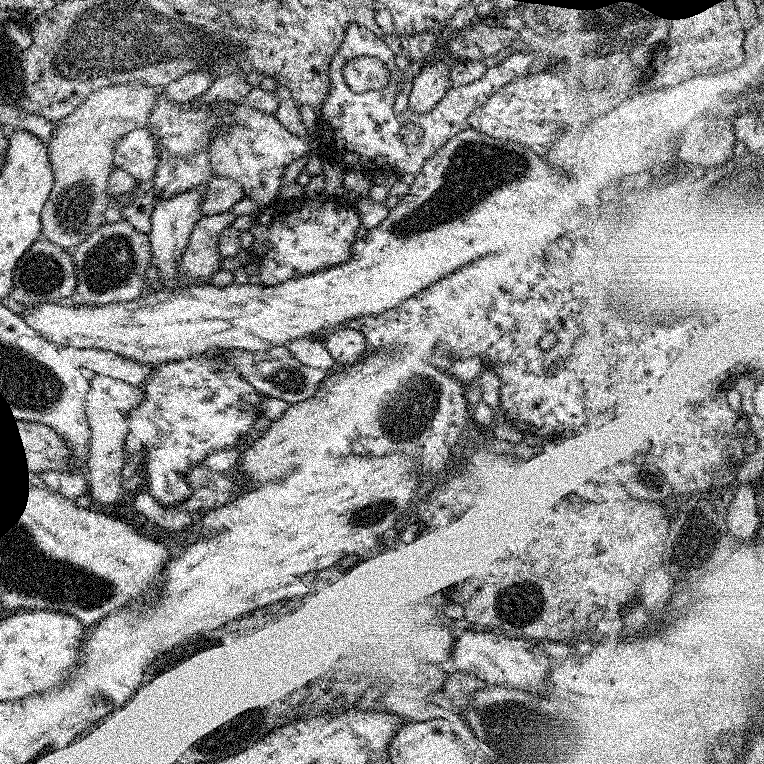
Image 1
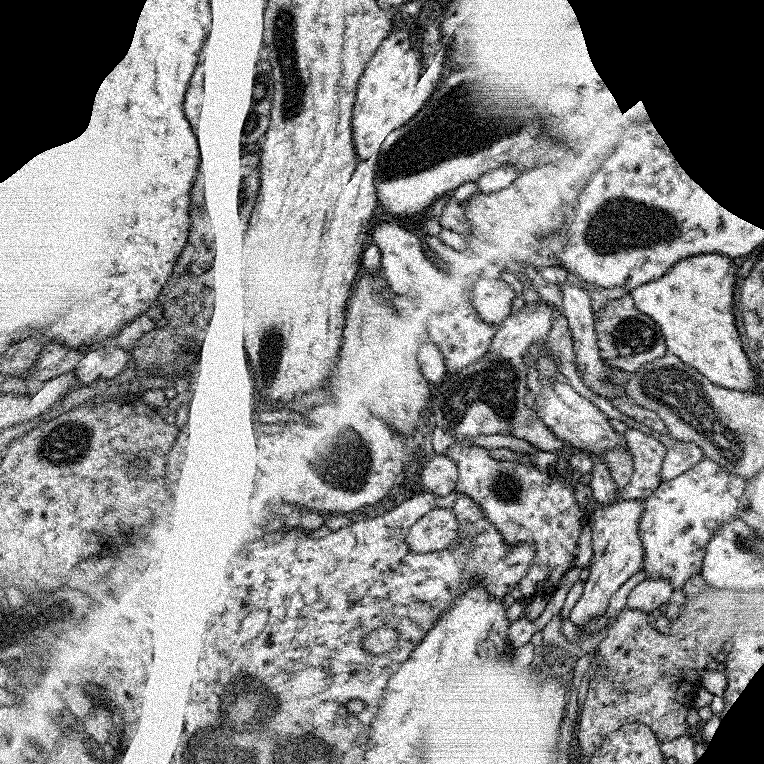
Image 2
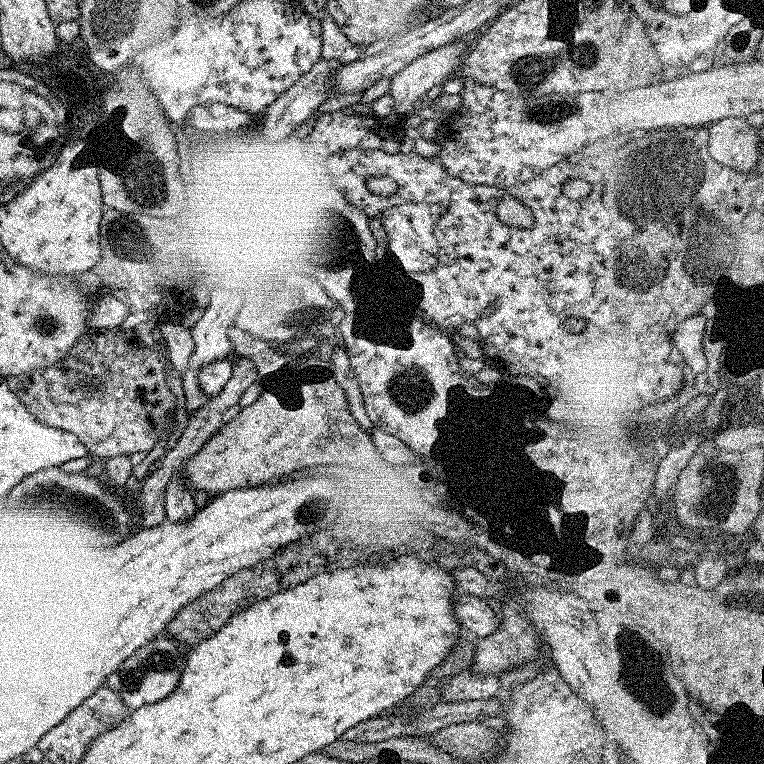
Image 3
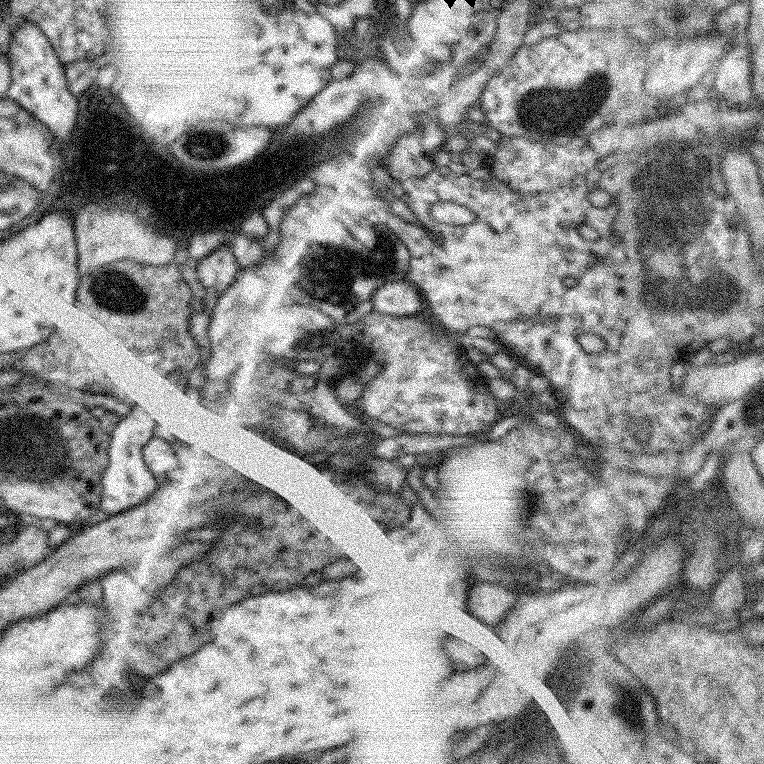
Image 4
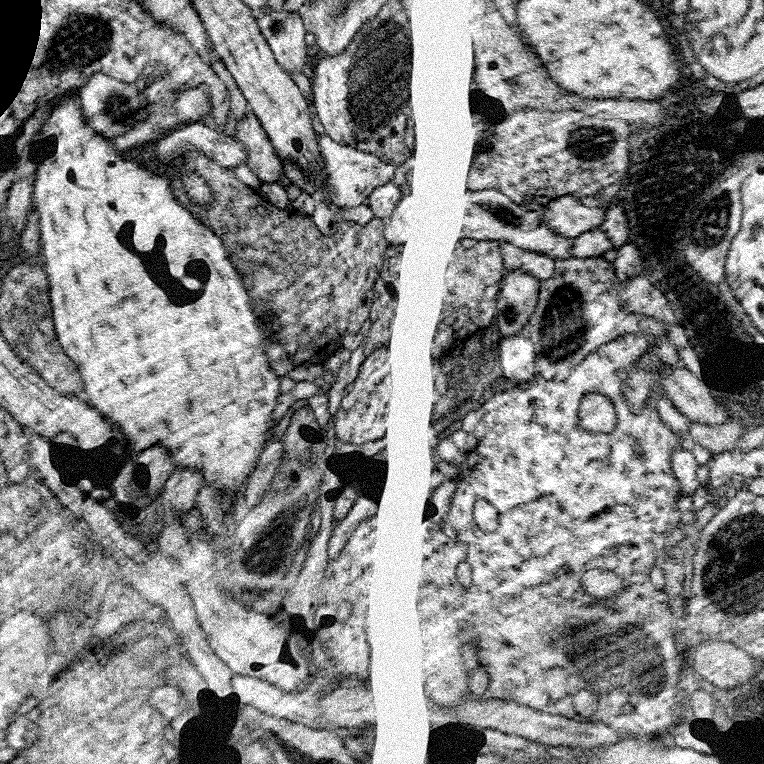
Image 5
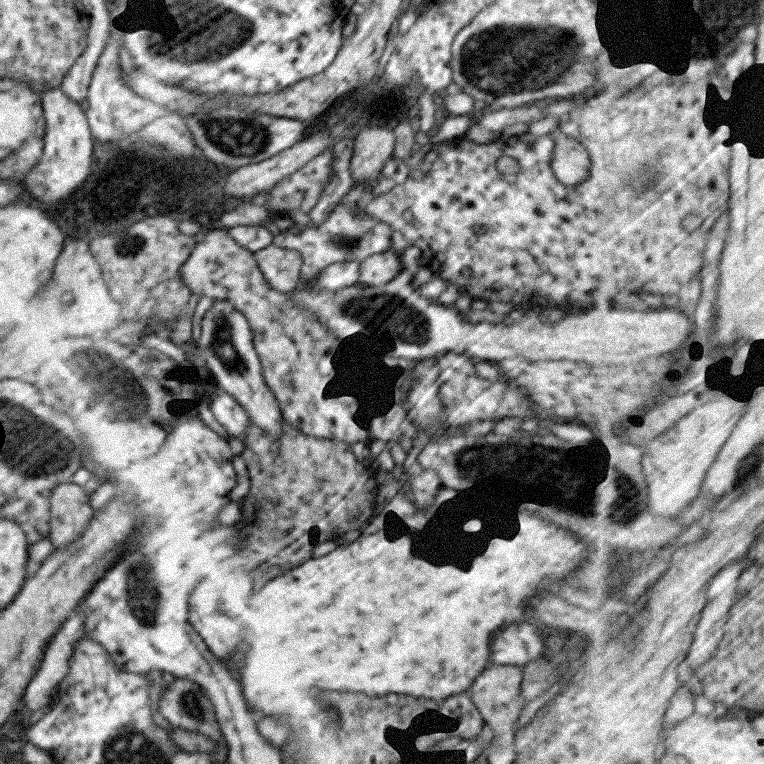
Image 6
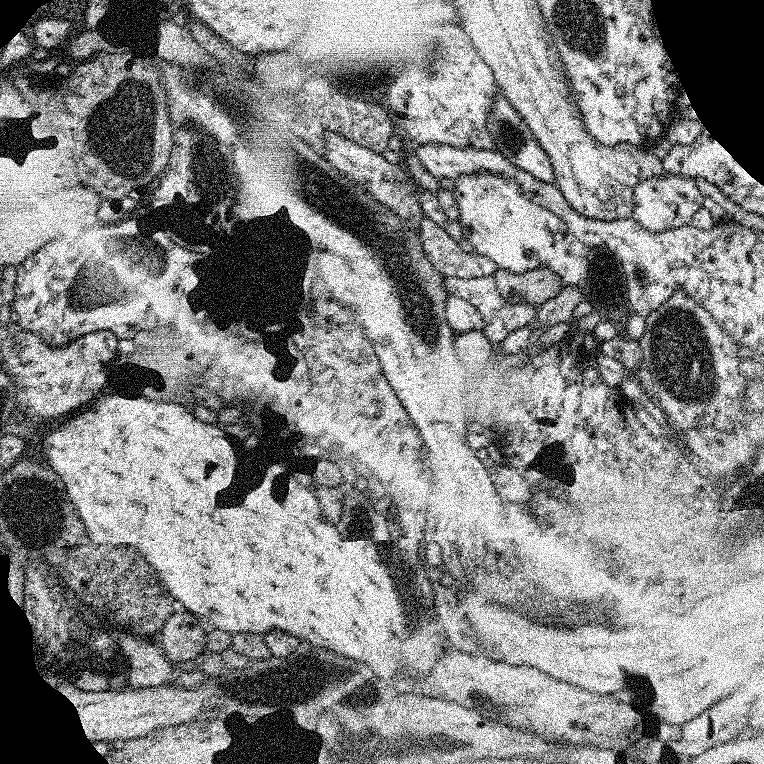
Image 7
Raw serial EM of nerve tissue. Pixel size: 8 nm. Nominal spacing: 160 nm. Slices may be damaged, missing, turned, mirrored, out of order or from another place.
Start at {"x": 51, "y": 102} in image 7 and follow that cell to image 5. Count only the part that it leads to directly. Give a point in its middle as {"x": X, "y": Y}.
{"x": 337, "y": 12}

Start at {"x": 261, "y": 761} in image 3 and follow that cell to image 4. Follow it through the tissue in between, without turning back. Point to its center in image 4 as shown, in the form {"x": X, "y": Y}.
{"x": 296, "y": 674}

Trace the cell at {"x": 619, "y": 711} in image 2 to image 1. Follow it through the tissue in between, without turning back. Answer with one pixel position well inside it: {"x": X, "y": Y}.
{"x": 290, "y": 31}

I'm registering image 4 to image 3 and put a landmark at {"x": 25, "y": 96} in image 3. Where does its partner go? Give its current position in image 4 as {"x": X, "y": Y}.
{"x": 25, "y": 132}

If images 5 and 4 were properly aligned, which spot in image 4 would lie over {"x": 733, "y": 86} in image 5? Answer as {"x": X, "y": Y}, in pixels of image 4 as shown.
{"x": 51, "y": 172}

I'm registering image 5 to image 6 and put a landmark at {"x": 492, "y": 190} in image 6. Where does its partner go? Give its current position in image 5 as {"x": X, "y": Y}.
{"x": 592, "y": 512}

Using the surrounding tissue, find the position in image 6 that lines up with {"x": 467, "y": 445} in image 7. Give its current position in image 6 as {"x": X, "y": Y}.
{"x": 487, "y": 312}

